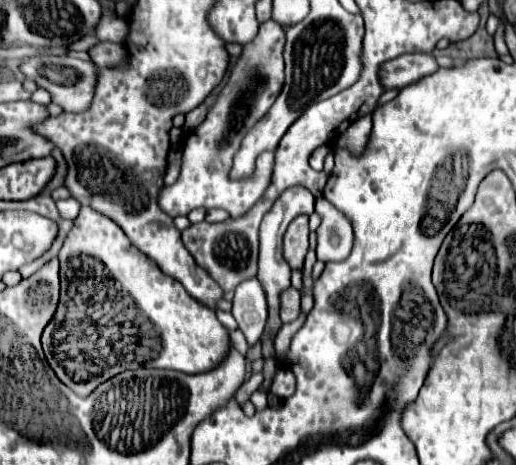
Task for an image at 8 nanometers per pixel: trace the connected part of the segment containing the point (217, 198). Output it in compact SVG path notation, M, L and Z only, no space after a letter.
M267 21L259 27L257 37L243 45L243 53L235 61L227 85L221 89L215 105L207 113L205 121L191 131L183 131L181 137L181 173L177 181L169 187L161 187L159 191L159 207L169 217L187 215L197 207L205 209L225 209L233 219L243 217L267 191L273 175L275 155L265 153L259 157L257 175L253 179L233 181L229 177L233 155L239 151L243 137L247 131L269 111L275 99L281 93L285 81L285 63L283 63L283 47L285 47L285 31L275 21Z

